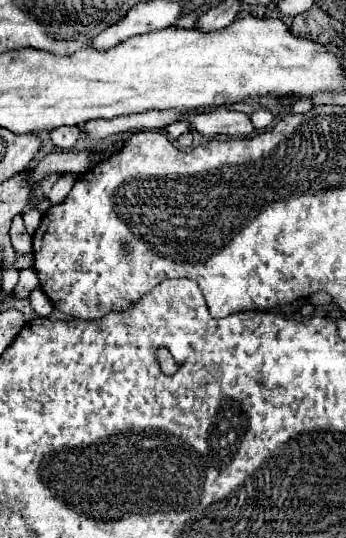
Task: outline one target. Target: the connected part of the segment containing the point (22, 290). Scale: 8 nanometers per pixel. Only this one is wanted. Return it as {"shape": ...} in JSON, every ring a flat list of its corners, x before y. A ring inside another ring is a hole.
{"shape":[[30,266,30,268,22,268,20,270,20,282,16,286,16,292,20,298,26,298,34,288,38,288,40,282,38,282,38,276,36,276,36,270]]}

